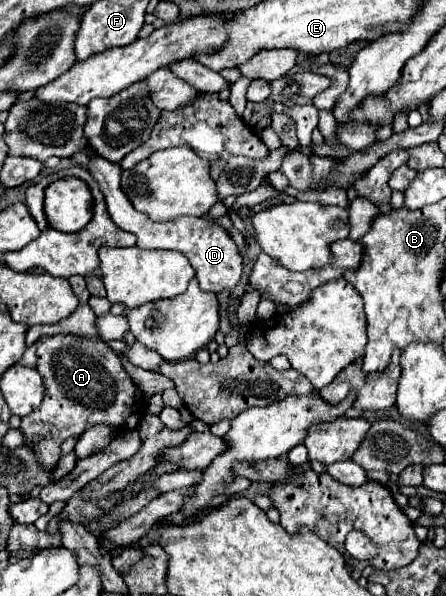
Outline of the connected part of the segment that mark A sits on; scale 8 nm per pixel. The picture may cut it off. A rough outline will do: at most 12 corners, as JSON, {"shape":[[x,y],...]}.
{"shape":[[99,338],[37,340],[45,384],[21,418],[43,468],[89,426],[139,426],[145,394]]}

